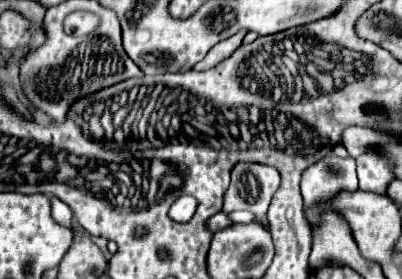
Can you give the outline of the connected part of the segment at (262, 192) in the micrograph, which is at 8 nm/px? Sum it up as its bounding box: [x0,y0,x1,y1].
[224,162,280,220]

